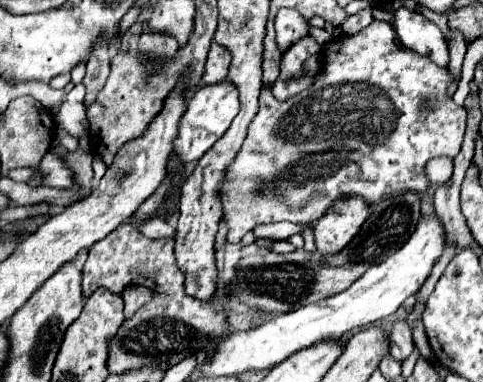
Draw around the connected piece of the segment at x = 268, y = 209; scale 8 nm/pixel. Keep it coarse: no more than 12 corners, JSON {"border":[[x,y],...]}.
{"border":[[373,21],[259,113],[223,183],[227,243],[339,197],[423,191],[466,110]]}

